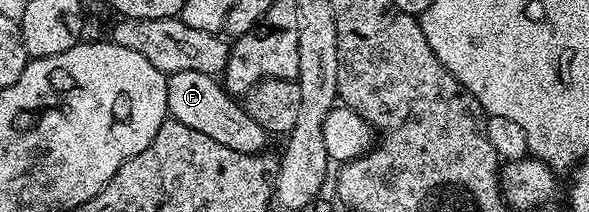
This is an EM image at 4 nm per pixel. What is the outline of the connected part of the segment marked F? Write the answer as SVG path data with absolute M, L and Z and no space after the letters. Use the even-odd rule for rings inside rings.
M178 71L168 76L167 108L169 117L192 130L206 134L219 145L238 153L257 155L265 148L268 133L254 121L243 105L234 100L218 83L215 77L198 71Z

